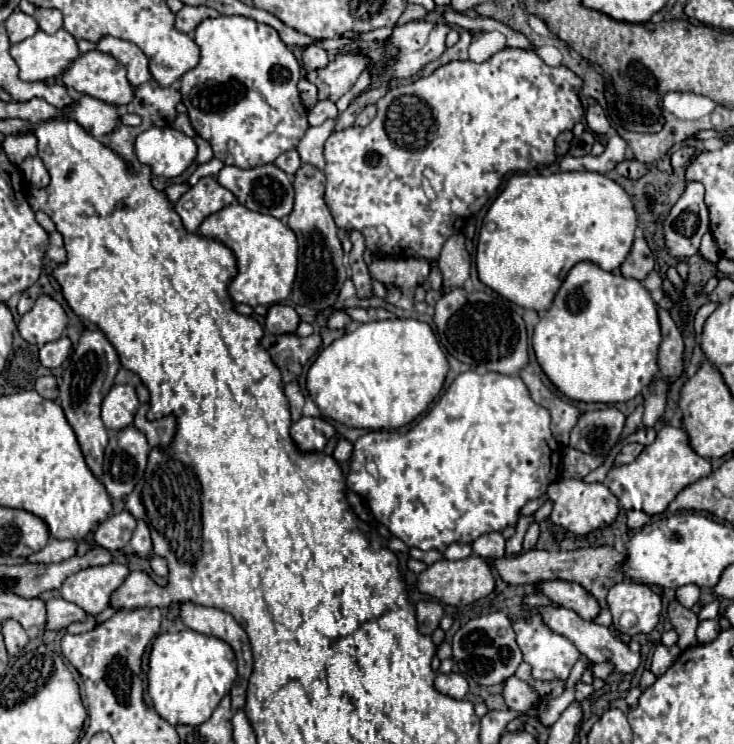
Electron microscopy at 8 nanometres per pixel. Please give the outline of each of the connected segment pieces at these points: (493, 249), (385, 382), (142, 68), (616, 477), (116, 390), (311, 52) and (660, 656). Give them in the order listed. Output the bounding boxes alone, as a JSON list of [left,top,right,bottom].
[[475,171,636,311],[308,319,448,429],[98,37,152,87],[604,425,710,515],[102,385,138,429],[304,45,328,69],[650,642,682,677]]

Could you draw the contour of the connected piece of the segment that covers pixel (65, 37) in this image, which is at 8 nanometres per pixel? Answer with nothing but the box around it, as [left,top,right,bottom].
[10,29,80,81]

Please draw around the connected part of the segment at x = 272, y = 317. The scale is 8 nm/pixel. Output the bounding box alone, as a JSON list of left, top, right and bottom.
[266,305,300,335]

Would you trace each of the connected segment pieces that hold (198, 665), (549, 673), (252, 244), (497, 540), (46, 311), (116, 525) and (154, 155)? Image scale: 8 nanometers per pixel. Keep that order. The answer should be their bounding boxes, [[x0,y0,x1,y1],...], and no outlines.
[[148,629,236,725],[514,613,580,681],[198,203,298,307],[472,531,504,559],[18,297,68,345],[94,511,136,551],[134,127,196,177]]

